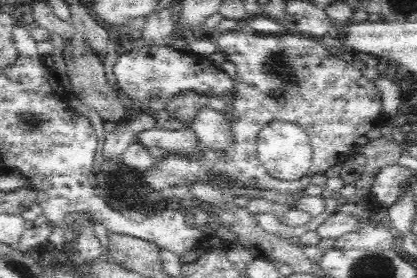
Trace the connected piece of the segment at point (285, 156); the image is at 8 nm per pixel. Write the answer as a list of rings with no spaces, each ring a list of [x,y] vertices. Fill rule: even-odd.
[[[281,119],[266,122],[259,129],[256,153],[259,165],[264,167],[267,174],[279,180],[300,179],[307,174],[312,163],[312,147],[308,134],[300,126]]]

